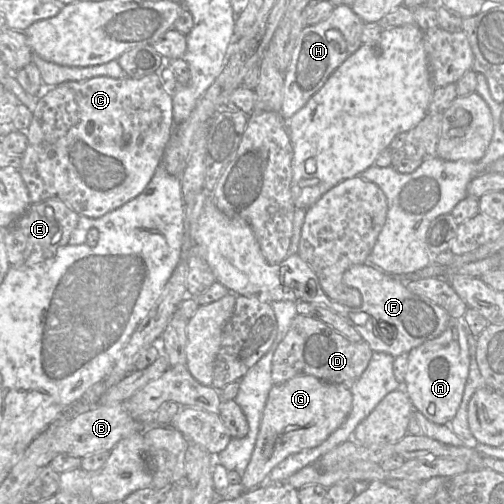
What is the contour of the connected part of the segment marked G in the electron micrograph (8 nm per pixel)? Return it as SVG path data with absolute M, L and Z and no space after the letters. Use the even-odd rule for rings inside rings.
M298 375L274 385L263 410L251 459L241 476L243 489L248 491L267 482L271 470L291 454L322 444L341 426L351 409L352 393L343 384Z

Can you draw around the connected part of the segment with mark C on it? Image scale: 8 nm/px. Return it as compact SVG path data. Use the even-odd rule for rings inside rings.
M155 73L140 79L129 77L118 79L111 77L94 77L85 81L66 82L57 85L44 97L38 99L37 106L32 113L31 123L25 131L28 144L26 150L21 155L21 165L18 169L28 189L31 204L56 198L65 202L79 216L90 218L99 218L119 208L144 191L162 161L174 128L172 96L164 89L159 77Z

